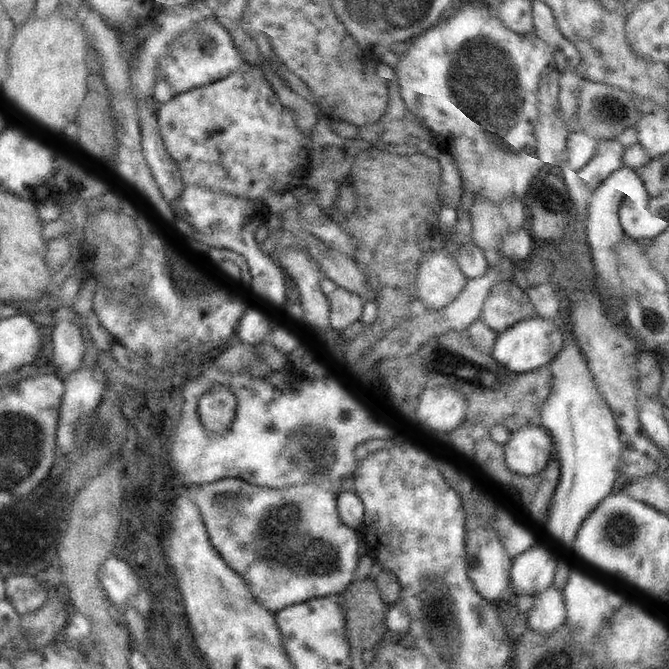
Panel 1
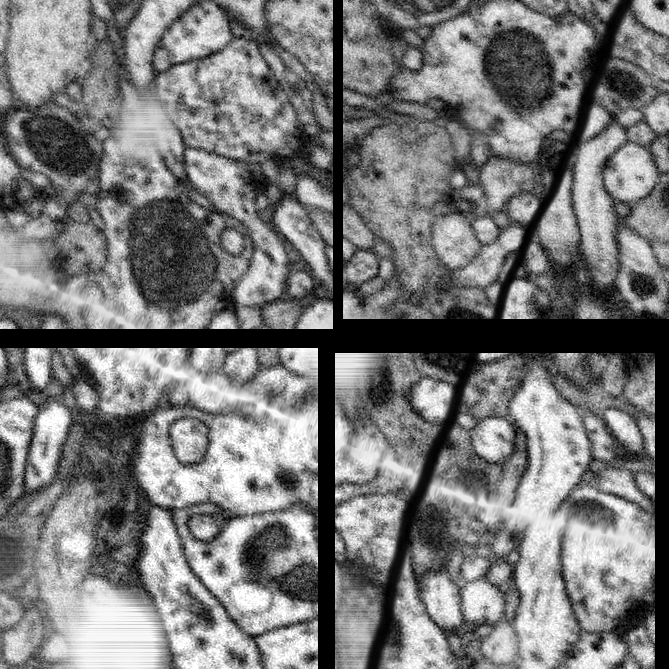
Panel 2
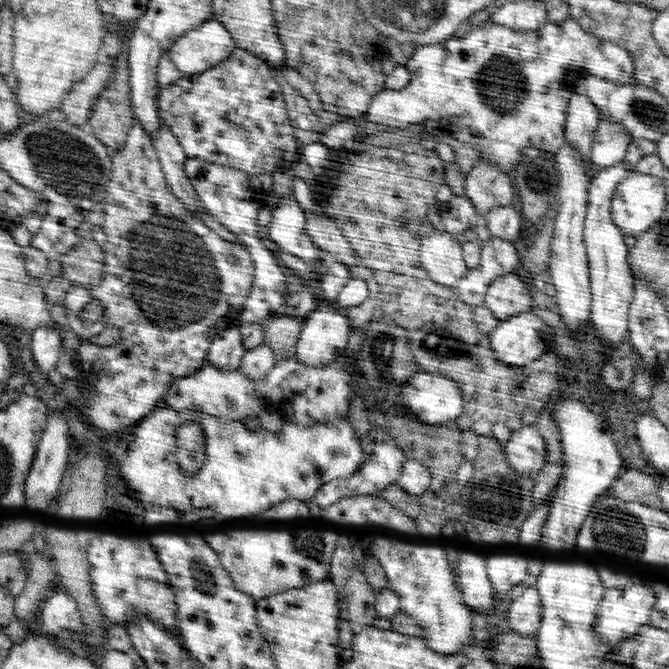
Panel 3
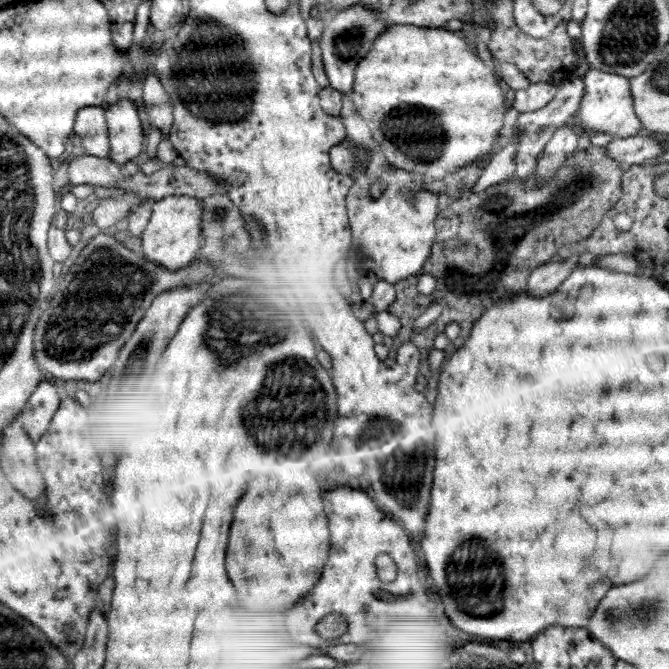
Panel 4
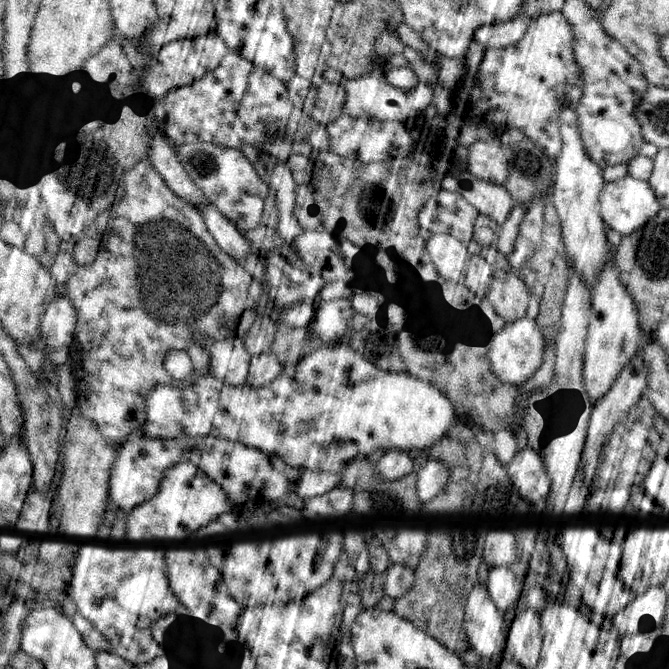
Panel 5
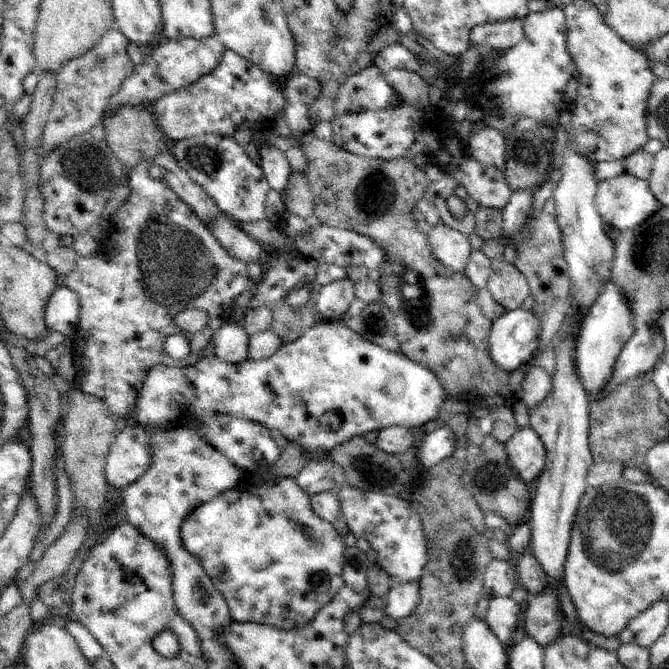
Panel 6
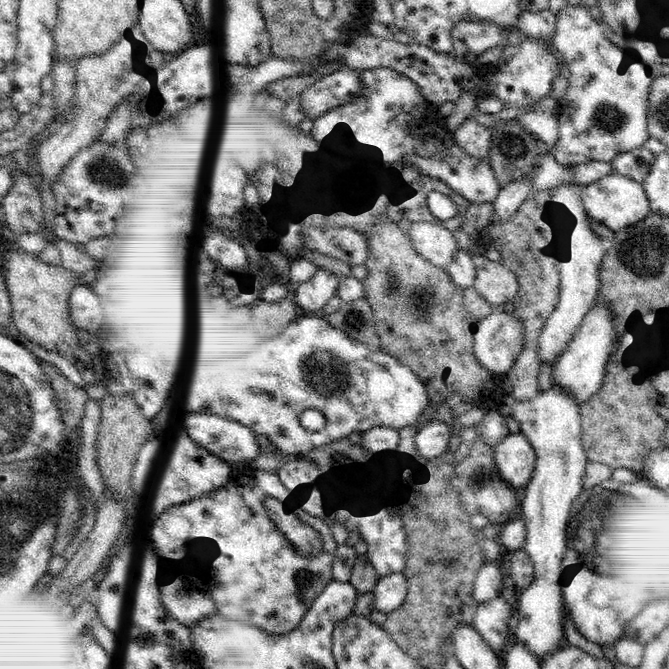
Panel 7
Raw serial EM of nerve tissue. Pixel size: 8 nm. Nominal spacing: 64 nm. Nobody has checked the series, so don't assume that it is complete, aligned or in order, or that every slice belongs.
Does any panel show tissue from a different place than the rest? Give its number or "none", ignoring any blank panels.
4

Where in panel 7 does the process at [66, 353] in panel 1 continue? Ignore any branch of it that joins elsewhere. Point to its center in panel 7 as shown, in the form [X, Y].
[86, 312]

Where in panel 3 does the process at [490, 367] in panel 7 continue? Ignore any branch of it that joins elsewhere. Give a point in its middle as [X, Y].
[518, 341]

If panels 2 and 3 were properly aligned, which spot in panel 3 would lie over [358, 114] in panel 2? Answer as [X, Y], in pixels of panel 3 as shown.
[347, 136]

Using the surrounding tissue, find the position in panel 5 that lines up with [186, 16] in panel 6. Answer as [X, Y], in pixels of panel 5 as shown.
[186, 18]

